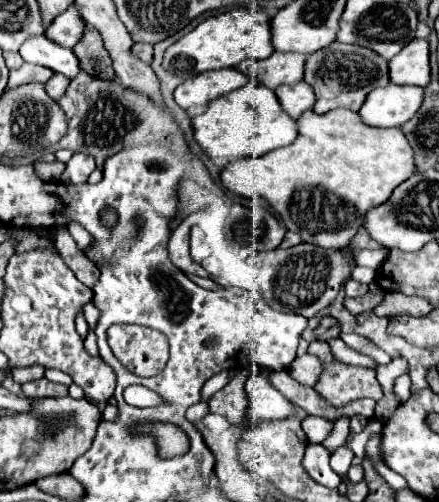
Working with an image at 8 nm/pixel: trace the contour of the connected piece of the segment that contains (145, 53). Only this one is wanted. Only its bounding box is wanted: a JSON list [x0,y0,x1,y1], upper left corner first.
[132,42,152,62]

